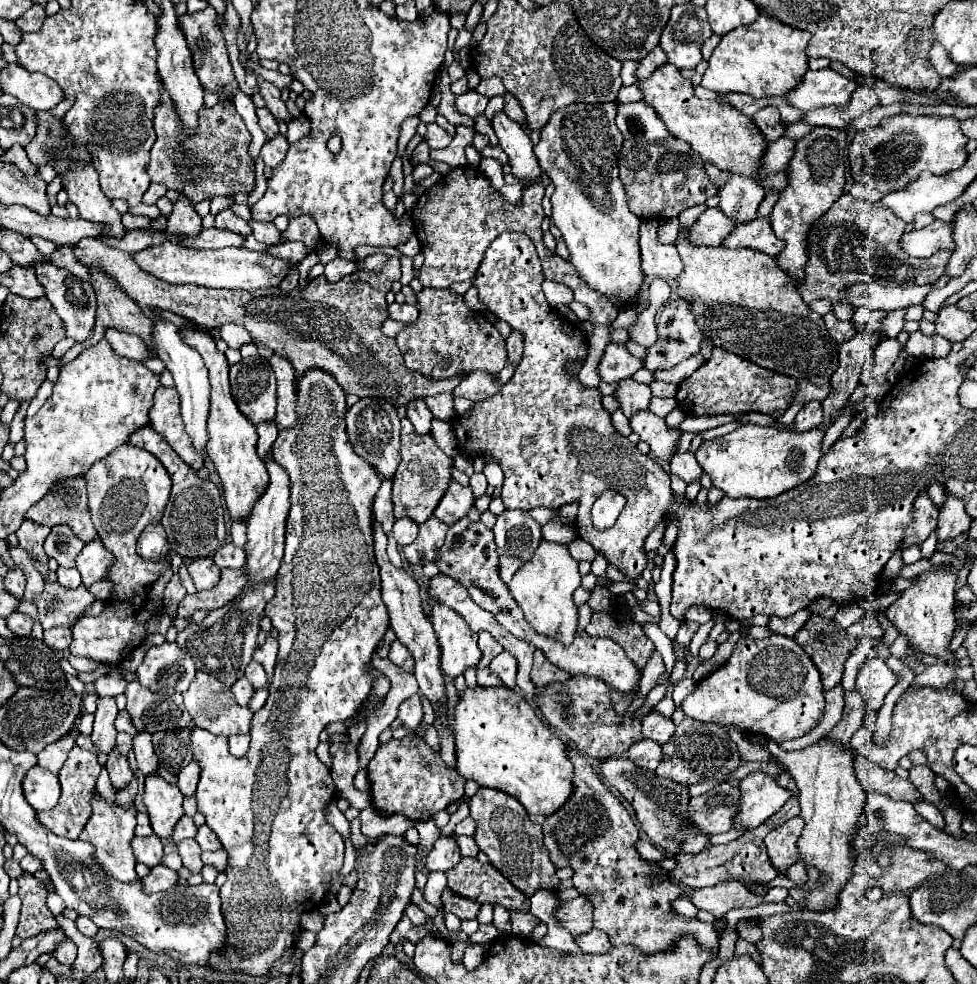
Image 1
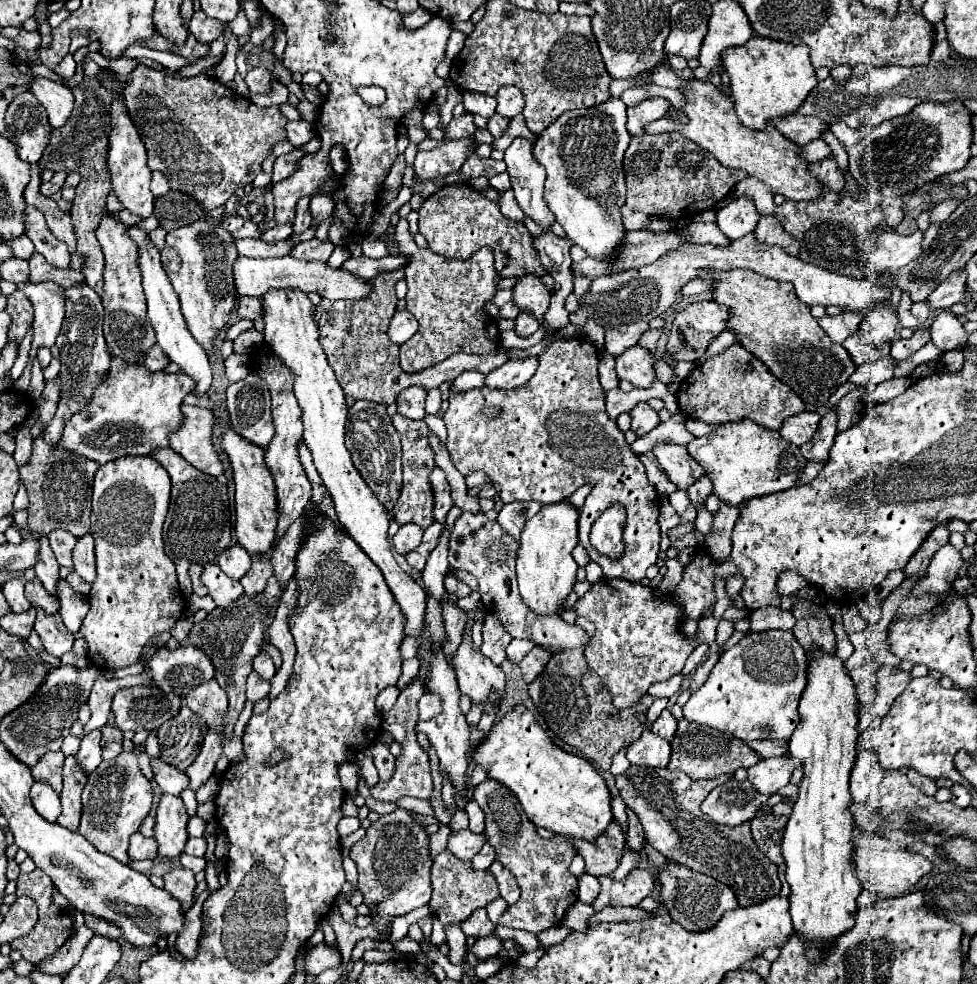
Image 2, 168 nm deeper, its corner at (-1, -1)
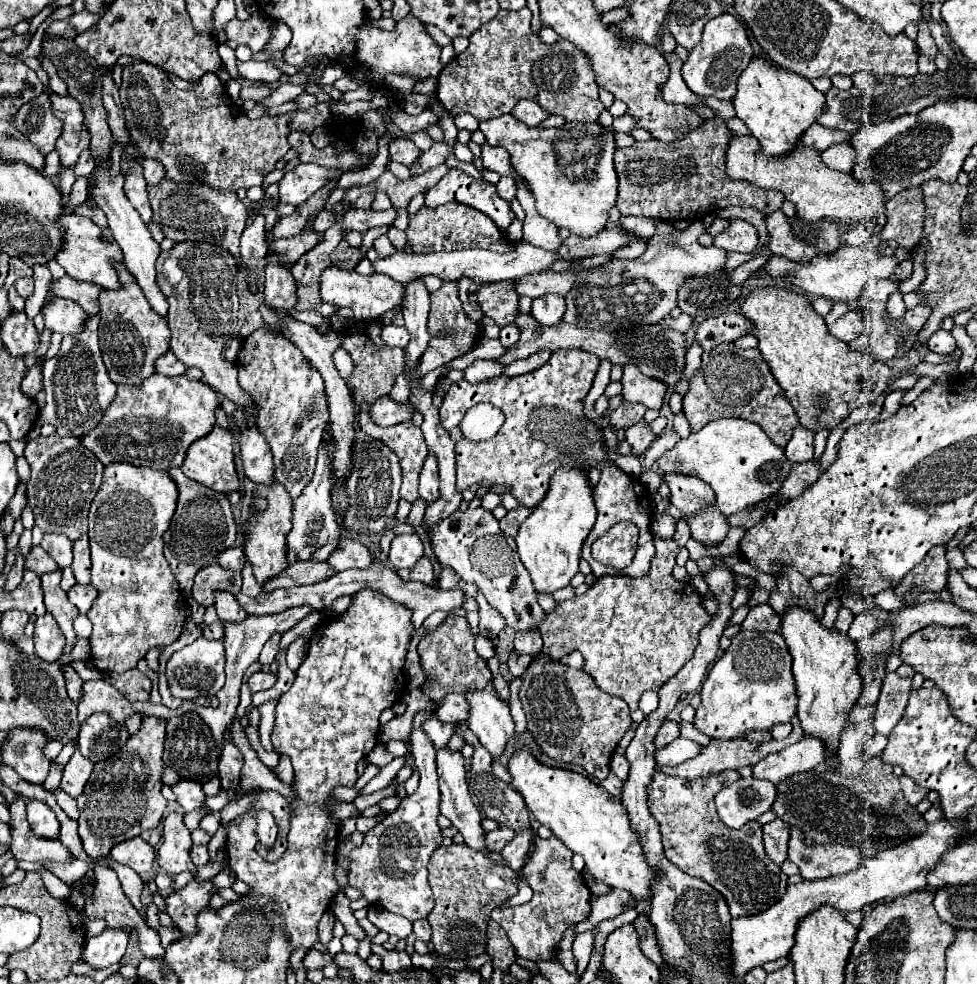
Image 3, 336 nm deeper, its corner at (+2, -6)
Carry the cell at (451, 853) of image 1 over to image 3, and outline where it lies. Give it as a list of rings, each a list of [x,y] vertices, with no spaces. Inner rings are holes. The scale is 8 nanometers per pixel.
[[[501,827],[501,829],[485,833],[485,845],[489,847],[489,851],[501,851],[513,837],[515,837],[515,833],[511,829]]]

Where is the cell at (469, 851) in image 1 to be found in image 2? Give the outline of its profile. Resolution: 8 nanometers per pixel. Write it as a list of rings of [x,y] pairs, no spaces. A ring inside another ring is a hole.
[[[486,843],[482,848],[482,852],[476,854],[476,858],[472,858],[472,867],[476,870],[485,870],[490,867],[495,859],[496,851],[494,847]]]

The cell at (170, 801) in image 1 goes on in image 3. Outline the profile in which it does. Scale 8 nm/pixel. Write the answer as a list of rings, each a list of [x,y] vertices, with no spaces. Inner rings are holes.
[[[169,813],[163,819],[161,843],[157,847],[157,863],[165,873],[177,875],[181,871],[193,869],[189,849],[191,849],[189,829],[183,825],[181,813]]]

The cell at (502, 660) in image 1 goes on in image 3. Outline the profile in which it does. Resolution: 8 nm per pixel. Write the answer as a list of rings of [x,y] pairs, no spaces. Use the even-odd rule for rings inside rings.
[[[537,629],[515,635],[515,651],[521,655],[535,657],[541,653],[541,647],[543,647],[543,641],[541,641],[541,635]]]

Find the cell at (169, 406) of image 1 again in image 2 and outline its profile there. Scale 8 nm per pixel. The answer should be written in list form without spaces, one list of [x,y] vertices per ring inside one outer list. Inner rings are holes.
[[[186,404],[182,410],[186,416],[184,426],[172,434],[170,448],[178,452],[188,464],[210,476],[224,474],[224,464],[212,442],[214,414],[206,408],[194,408]]]

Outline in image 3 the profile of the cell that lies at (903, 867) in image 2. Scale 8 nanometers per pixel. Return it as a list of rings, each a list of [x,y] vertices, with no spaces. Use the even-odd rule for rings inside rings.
[[[797,827],[791,829],[789,839],[789,861],[799,867],[799,873],[805,879],[825,879],[835,875],[845,875],[859,867],[863,861],[859,847],[847,845],[805,845]]]

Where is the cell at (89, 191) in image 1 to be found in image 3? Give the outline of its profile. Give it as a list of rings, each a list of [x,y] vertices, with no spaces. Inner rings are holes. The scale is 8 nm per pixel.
[[[113,261],[113,267],[119,275],[121,289],[103,289],[99,295],[99,343],[105,367],[109,371],[109,377],[117,385],[141,385],[143,379],[151,377],[155,373],[155,359],[161,357],[165,351],[169,351],[169,327],[167,319],[159,317],[155,311],[151,311],[145,295],[141,295],[141,289],[137,287],[137,281],[133,275],[119,263]]]

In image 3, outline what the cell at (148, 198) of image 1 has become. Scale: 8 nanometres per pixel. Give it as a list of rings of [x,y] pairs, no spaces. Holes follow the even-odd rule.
[[[147,159],[147,161],[143,161],[143,169],[145,169],[145,179],[147,179],[147,185],[161,183],[161,179],[165,177],[165,171],[163,171],[163,167],[161,167],[161,163],[159,163],[159,161]]]

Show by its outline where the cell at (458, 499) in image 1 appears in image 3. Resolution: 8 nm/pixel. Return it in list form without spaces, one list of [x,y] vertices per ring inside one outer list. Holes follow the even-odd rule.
[[[433,455],[427,457],[423,469],[421,469],[421,477],[419,477],[419,495],[421,499],[429,503],[435,503],[437,495],[439,495],[439,475],[437,475],[437,459]]]

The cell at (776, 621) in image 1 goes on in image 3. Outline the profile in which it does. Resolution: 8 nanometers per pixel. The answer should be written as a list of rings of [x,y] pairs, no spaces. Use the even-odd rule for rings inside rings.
[[[757,605],[749,611],[749,615],[745,617],[741,629],[755,629],[755,631],[779,631],[781,629],[781,617],[773,611],[773,607],[769,605]]]

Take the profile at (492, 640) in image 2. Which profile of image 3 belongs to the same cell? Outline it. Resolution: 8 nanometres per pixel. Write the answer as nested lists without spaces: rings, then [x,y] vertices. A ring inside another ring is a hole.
[[[481,591],[475,595],[475,599],[479,603],[479,615],[481,615],[479,617],[479,631],[481,633],[487,633],[489,639],[497,639],[499,633],[505,629],[505,619],[501,617],[501,613],[497,609],[493,609],[485,601],[485,597],[483,597]]]

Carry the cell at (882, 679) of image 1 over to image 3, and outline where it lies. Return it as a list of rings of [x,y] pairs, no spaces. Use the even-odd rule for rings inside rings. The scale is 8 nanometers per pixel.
[[[889,671],[881,685],[881,695],[875,711],[875,731],[889,735],[891,729],[901,719],[911,691],[911,679],[899,677],[895,671]]]

